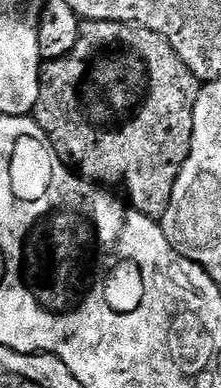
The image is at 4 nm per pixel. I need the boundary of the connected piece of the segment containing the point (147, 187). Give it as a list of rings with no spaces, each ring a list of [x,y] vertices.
[[[83,21],[79,26],[79,38],[73,46],[73,51],[56,61],[48,61],[39,71],[39,94],[35,104],[34,118],[45,131],[47,144],[55,150],[55,154],[63,160],[68,169],[74,171],[83,180],[92,182],[100,187],[106,187],[111,191],[123,189],[122,196],[126,204],[132,209],[136,209],[141,215],[146,217],[162,218],[163,212],[169,207],[169,199],[173,195],[173,187],[185,159],[189,159],[191,150],[191,140],[193,139],[193,111],[199,98],[201,82],[181,63],[177,52],[161,36],[153,31],[149,31],[140,25],[130,25],[120,21]]]

